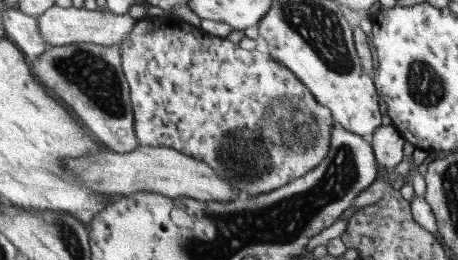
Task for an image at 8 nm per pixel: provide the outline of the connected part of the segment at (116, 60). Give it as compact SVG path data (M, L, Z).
M73 42L65 46L51 46L45 54L41 54L33 64L33 76L45 86L45 90L51 96L57 96L57 100L65 102L73 118L89 132L97 144L101 144L105 150L115 154L125 154L139 148L135 124L133 124L133 102L129 96L129 82L123 72L123 60L121 50L117 44L93 44L93 42Z

